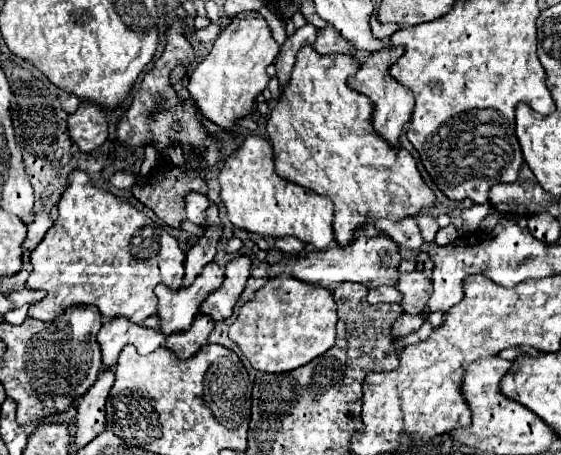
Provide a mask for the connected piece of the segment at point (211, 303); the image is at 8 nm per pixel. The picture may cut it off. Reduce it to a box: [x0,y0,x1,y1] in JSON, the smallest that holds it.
[200,255,252,321]

